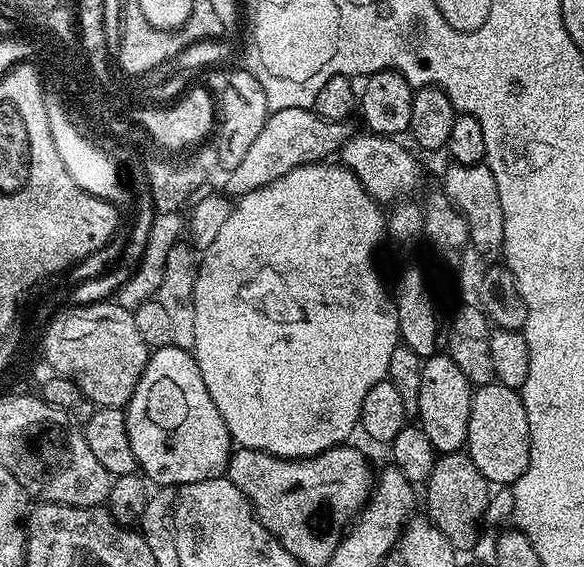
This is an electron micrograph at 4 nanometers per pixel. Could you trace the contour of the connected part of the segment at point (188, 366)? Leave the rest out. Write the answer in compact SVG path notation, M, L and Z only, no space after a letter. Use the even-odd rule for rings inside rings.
M170 345L153 349L149 353L146 368L138 380L138 388L134 388L134 396L130 396L124 410L124 419L139 473L149 483L157 482L155 485L160 488L181 486L194 484L198 480L219 478L227 471L234 443L226 428L226 420L222 420L218 404L210 400L210 392L206 392L206 380L202 380L202 372L189 351Z

